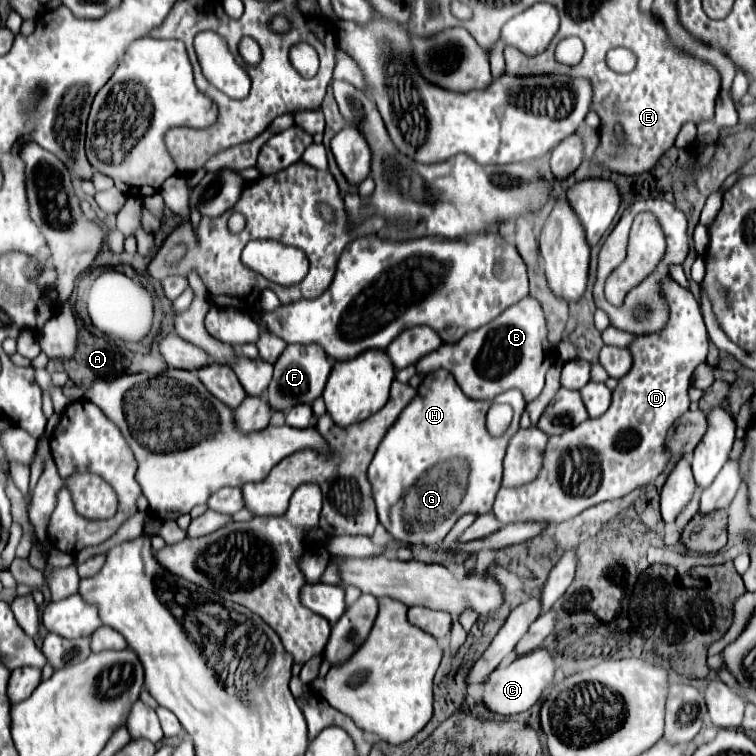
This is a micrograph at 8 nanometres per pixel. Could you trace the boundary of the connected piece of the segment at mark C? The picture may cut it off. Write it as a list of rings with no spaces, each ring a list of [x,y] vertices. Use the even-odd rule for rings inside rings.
[[[538,649],[532,653],[526,653],[522,657],[516,657],[510,665],[498,667],[494,673],[490,673],[488,681],[484,683],[484,695],[482,703],[488,711],[496,715],[516,715],[522,711],[528,711],[542,695],[542,691],[552,683],[554,679],[554,659],[548,651]]]

